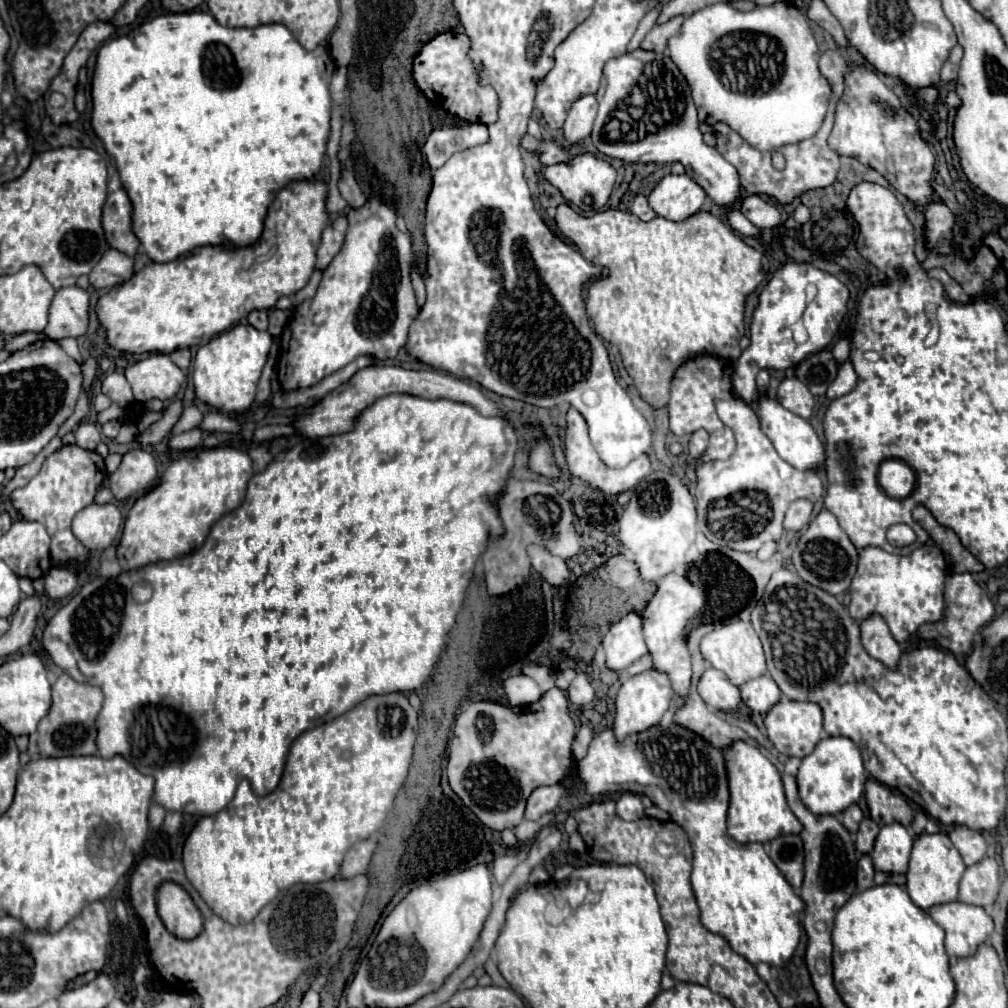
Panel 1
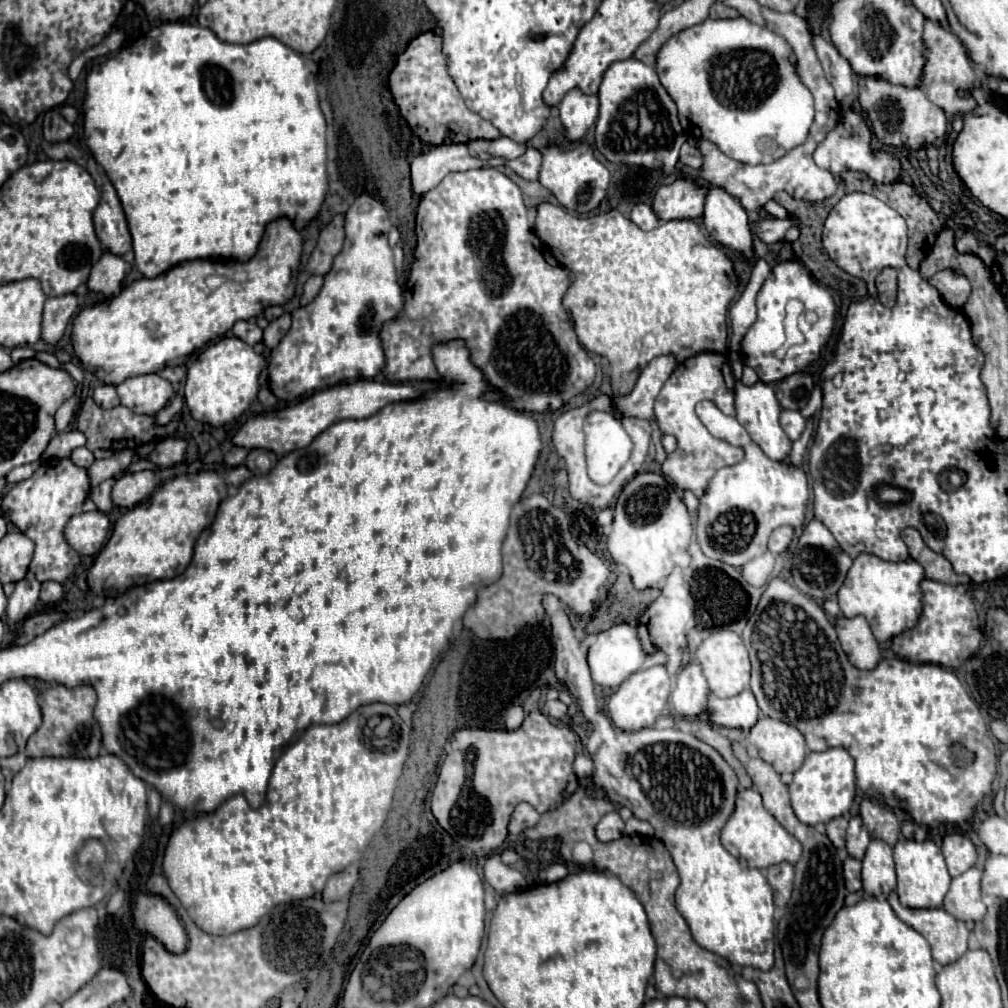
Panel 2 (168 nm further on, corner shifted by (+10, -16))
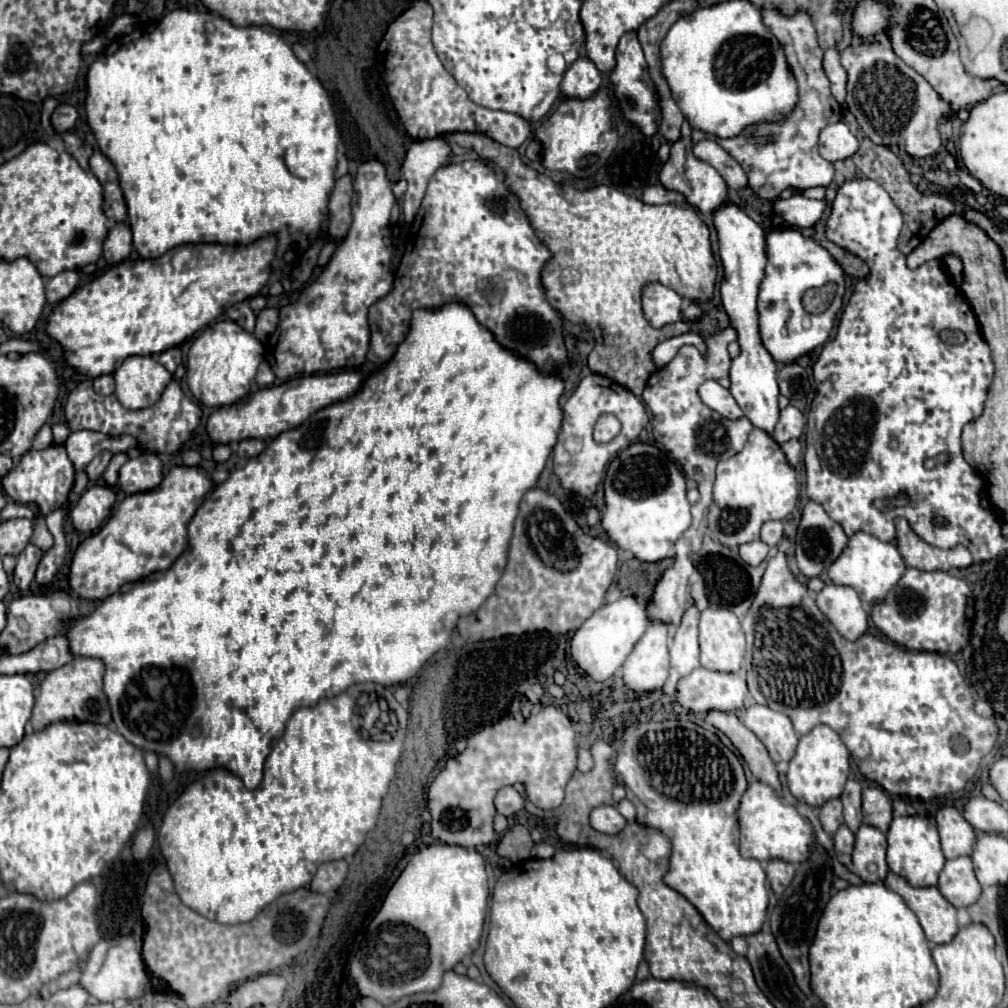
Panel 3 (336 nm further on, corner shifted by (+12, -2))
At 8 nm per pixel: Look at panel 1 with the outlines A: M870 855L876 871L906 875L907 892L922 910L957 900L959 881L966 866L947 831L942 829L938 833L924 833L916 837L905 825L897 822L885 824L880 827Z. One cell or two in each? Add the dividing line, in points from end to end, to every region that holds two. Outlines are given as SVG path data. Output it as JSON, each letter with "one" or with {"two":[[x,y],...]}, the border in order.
{"A":{"two":[[914,836],[909,855],[906,874]]}}

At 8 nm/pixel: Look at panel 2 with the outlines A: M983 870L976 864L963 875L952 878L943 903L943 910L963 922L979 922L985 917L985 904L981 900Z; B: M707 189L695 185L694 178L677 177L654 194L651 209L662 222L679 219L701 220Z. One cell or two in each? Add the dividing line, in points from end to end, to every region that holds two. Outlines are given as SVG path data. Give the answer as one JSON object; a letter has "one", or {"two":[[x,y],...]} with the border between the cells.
{"A":"one","B":"one"}

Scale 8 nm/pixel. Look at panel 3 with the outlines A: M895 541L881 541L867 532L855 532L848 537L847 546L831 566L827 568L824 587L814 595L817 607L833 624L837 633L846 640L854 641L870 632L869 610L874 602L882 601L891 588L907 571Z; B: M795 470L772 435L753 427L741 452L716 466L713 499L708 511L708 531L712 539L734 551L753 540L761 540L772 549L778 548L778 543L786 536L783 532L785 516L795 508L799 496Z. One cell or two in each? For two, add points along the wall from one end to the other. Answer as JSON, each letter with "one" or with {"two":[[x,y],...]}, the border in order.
{"A":{"two":[[827,580],[850,586],[868,610]]},"B":{"two":[[782,521],[778,519],[766,521],[759,530],[760,539]]}}

